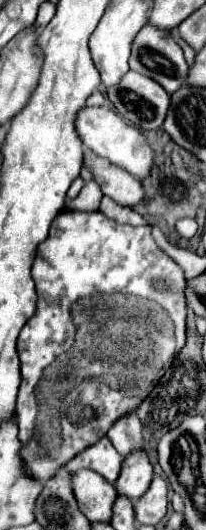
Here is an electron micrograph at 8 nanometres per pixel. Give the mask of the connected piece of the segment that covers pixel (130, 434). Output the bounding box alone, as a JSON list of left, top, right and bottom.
[107,414,143,456]

